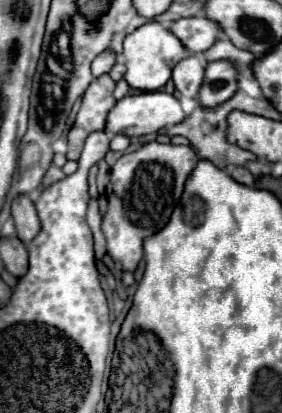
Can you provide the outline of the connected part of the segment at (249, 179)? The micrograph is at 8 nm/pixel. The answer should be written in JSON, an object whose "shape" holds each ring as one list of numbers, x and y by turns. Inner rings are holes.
{"shape":[[234,167,234,169,230,171,230,177,234,177,238,183,242,183,242,185,246,185,246,187,252,187,252,185,254,185,254,177,252,177,244,167]]}

